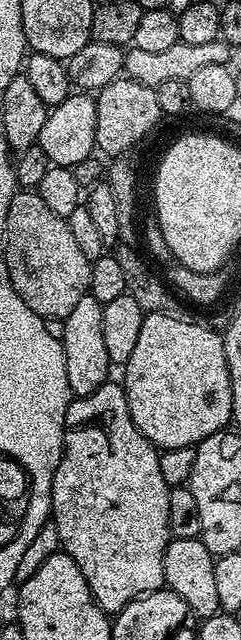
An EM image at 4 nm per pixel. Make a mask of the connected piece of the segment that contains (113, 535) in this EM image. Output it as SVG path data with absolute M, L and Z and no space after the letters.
M106 382L86 396L79 396L69 401L69 409L65 415L65 449L61 452L61 461L53 475L51 486L51 520L58 528L60 547L83 570L83 578L87 578L87 586L93 595L93 601L107 614L116 614L123 610L132 600L146 596L152 592L160 592L165 588L165 575L163 574L163 558L171 539L169 523L167 522L167 498L169 497L169 484L163 482L163 473L159 470L159 452L149 439L135 426L131 418L131 410L127 402L127 394L120 383Z

